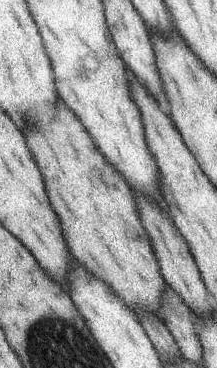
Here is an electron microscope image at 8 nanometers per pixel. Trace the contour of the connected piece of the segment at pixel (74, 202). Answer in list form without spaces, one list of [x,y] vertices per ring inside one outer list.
[[[62,101],[56,103],[54,119],[48,125],[26,129],[24,137],[40,167],[72,257],[89,274],[107,283],[136,315],[152,312],[159,317],[157,309],[166,283],[124,177],[96,151],[88,131]]]

